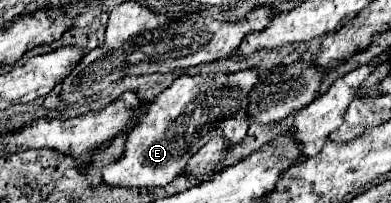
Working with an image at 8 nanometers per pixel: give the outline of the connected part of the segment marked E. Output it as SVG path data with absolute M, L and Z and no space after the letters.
M245 69L237 73L215 73L215 75L181 75L161 95L149 103L149 109L141 113L139 123L127 131L127 147L119 161L103 169L103 179L113 187L165 187L187 171L187 161L215 135L223 137L227 147L241 143L247 137L249 127L249 93L259 83L257 69Z

